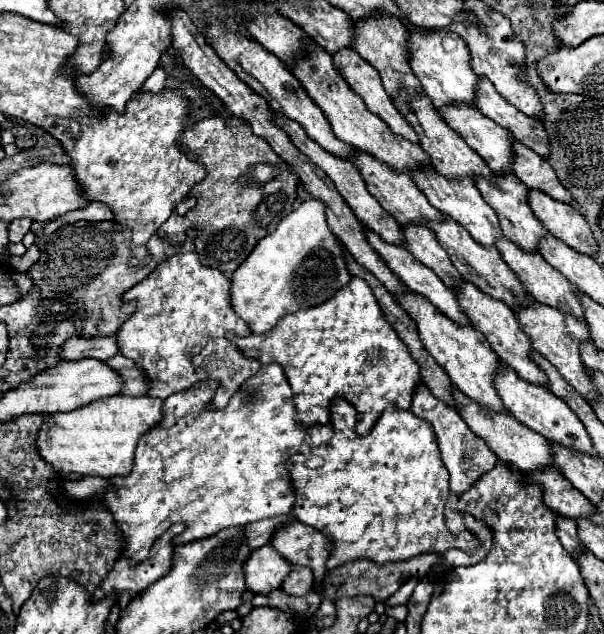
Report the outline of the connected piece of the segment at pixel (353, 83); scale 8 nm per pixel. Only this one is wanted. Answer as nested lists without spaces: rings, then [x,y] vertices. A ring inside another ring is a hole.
[[[354,49],[336,51],[336,55],[332,55],[332,63],[338,69],[338,73],[346,79],[350,89],[364,99],[366,107],[372,113],[376,113],[382,121],[388,123],[392,133],[396,133],[412,143],[418,143],[416,131],[412,127],[408,127],[408,123],[404,121],[400,111],[394,107],[392,99],[388,97],[388,93],[382,87],[380,75],[376,73],[376,69],[370,63],[366,63]]]

